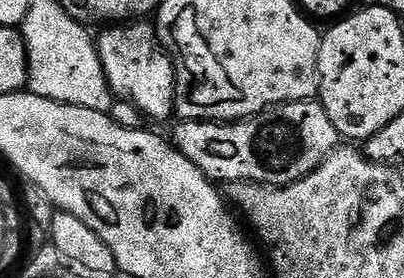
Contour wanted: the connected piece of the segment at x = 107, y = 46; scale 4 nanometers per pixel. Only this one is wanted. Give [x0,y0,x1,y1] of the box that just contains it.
[97,21,177,120]

